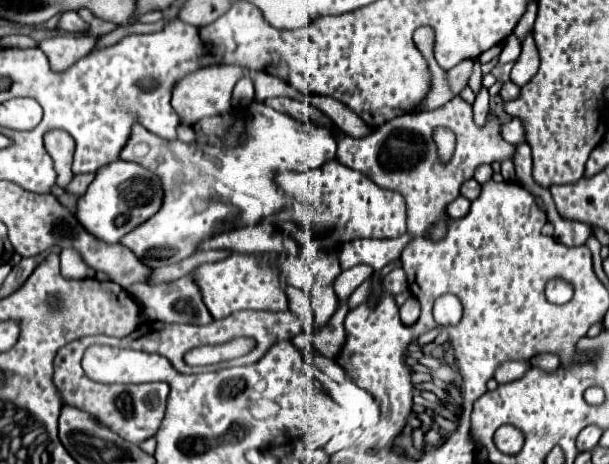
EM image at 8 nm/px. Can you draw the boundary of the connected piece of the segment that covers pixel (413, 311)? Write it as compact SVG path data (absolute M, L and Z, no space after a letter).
M415 297L407 299L407 303L401 307L401 319L405 319L405 325L413 325L419 319L419 313L421 313L421 307Z

